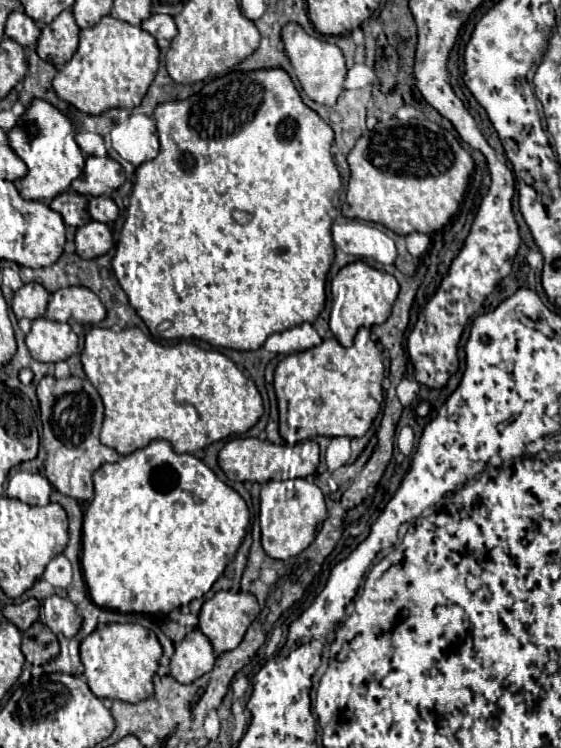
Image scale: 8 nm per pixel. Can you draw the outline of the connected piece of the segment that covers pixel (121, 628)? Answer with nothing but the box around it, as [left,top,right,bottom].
[81,623,161,703]

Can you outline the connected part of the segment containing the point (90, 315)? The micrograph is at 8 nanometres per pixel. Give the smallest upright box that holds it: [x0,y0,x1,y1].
[45,287,105,325]

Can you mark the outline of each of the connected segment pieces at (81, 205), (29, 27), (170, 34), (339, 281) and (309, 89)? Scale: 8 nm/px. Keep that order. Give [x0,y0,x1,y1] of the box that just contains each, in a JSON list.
[[49,189,91,227],[5,11,39,47],[141,15,177,39],[329,261,399,347],[281,23,345,105]]

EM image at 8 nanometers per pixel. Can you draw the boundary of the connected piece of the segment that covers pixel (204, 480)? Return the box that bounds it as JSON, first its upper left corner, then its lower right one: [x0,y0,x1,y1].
[81,439,249,613]

